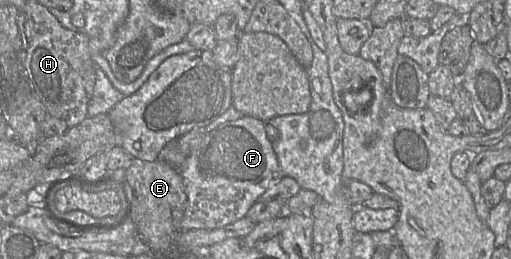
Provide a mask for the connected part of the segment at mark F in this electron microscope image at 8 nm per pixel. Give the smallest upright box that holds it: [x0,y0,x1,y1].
[178,116,284,231]

